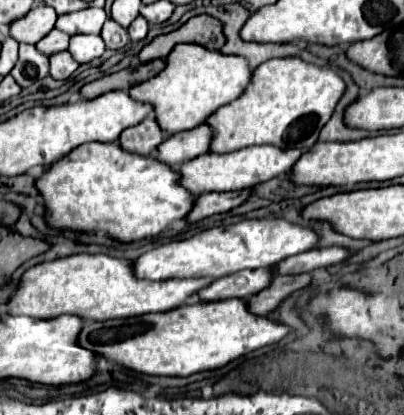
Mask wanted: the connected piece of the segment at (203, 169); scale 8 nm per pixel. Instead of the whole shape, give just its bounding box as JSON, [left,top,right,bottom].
[182,145,304,195]

